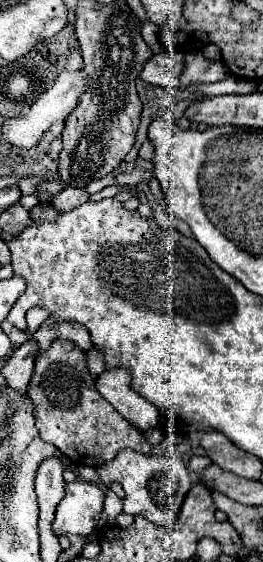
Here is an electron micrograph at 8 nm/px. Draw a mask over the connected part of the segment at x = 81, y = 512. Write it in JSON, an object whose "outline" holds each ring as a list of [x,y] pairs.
{"outline":[[[84,480],[66,484],[66,494],[58,504],[58,510],[52,520],[52,532],[56,536],[70,534],[90,534],[98,526],[104,506],[104,492]]]}

